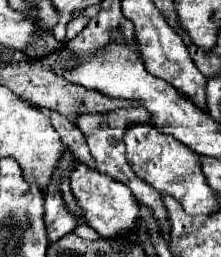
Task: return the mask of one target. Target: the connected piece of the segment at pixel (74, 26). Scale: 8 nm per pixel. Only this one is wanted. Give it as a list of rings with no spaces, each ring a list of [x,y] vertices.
[[[82,16],[73,19],[67,25],[67,28],[66,28],[67,40],[71,40],[75,38],[84,29],[85,25],[87,25],[88,22],[89,22],[89,19]]]

